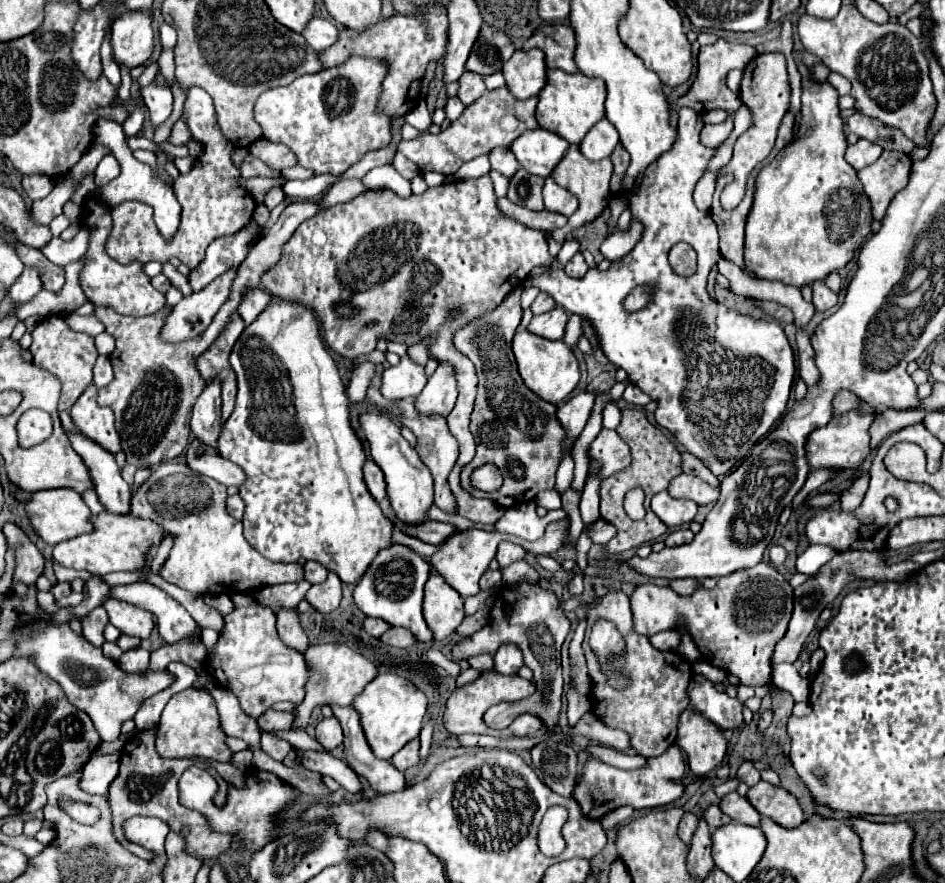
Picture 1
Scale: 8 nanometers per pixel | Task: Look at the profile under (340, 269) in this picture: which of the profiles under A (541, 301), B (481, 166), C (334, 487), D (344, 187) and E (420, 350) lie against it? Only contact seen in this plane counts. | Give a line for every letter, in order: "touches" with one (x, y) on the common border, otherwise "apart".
A: apart
B: touches (471, 178)
C: touches (312, 311)
D: touches (344, 202)
E: touches (419, 343)

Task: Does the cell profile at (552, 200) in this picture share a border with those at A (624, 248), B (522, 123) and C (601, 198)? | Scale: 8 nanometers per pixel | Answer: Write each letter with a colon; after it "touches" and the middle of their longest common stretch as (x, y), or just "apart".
A: apart
B: apart
C: touches (568, 191)

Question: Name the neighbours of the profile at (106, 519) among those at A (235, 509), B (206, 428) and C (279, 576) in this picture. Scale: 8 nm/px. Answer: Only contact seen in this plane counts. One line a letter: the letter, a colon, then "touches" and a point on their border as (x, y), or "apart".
A: apart
B: apart
C: touches (150, 521)

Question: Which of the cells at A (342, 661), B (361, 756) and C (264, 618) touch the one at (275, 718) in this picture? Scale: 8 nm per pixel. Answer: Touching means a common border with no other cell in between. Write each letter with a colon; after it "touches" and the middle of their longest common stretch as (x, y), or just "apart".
A: touches (293, 719)
B: apart
C: touches (263, 713)

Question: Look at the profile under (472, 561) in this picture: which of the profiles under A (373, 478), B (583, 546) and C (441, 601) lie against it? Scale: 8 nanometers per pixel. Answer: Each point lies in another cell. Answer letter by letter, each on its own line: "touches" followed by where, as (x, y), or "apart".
A: apart
B: apart
C: touches (450, 586)

